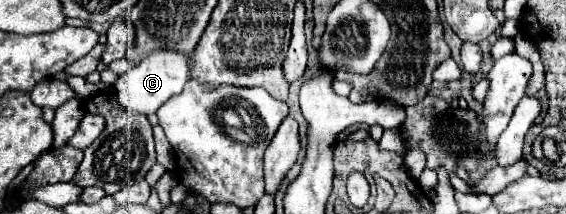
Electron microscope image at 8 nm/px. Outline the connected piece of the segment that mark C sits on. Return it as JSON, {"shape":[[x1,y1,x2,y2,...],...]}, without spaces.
{"shape":[[158,50,154,54,148,54,140,64,130,68,126,74,118,76,118,82,114,84,118,102,134,114,154,114,168,98,182,92,184,84,190,80,190,66,188,58,184,54,174,54,166,50]]}

